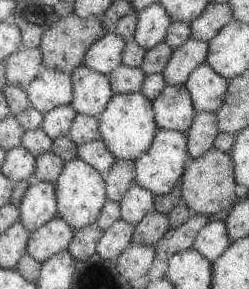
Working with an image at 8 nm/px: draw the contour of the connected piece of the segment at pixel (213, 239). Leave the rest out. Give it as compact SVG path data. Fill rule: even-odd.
M218 216L215 221L208 221L194 236L191 247L210 263L216 261L219 255L231 244L226 233L226 224Z

